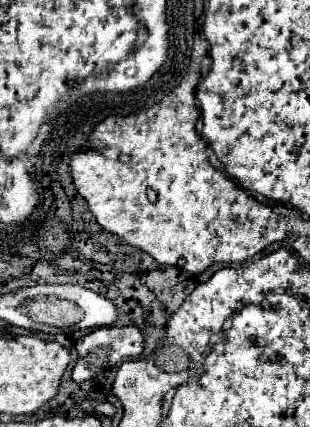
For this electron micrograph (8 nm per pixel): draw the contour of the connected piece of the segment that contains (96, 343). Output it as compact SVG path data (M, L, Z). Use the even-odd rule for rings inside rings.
M113 326L89 332L75 344L79 358L73 368L73 380L89 380L125 358L137 358L145 348L143 340L145 336L137 326Z

